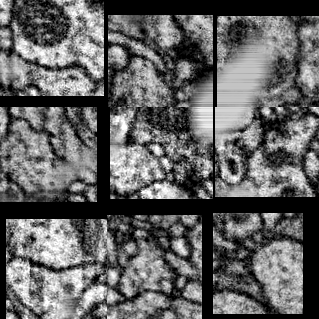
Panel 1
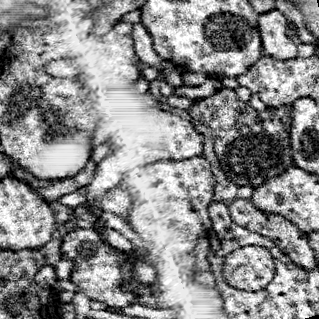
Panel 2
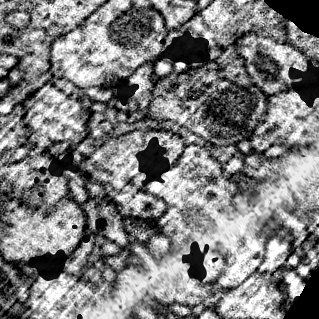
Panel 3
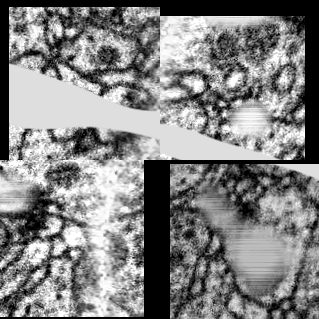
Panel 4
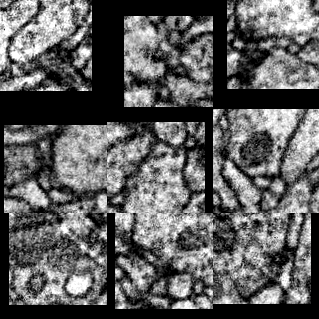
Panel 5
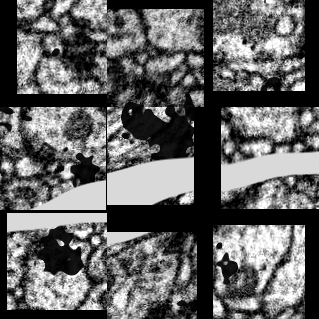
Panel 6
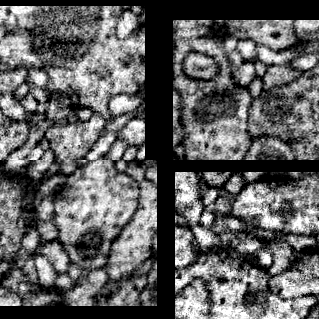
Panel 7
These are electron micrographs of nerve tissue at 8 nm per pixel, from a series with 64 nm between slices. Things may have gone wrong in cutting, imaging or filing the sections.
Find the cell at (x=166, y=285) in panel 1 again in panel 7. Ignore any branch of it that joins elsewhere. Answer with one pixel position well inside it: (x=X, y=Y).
(x=71, y=141)

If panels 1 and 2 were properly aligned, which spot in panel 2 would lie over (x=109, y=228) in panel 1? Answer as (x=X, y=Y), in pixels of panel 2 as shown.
(x=166, y=76)

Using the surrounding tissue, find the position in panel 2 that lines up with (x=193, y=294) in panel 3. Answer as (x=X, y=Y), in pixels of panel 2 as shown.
(x=95, y=293)

